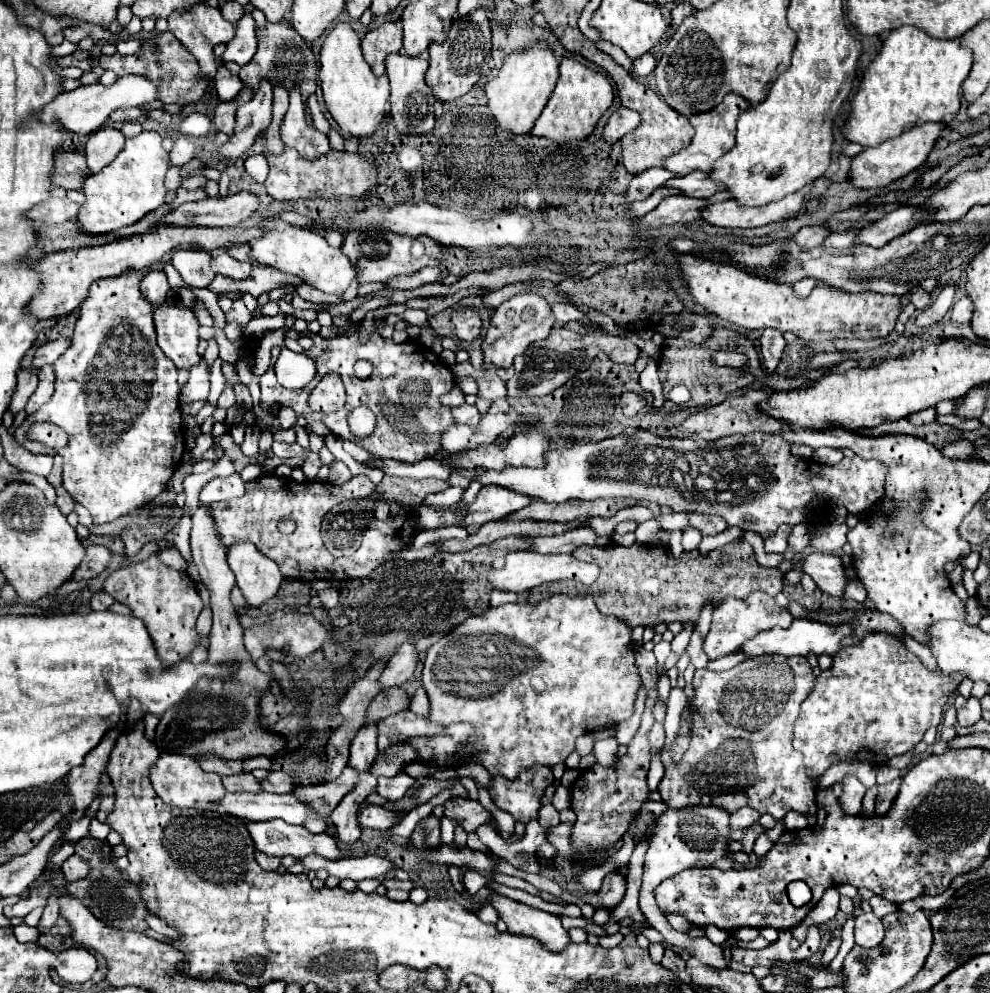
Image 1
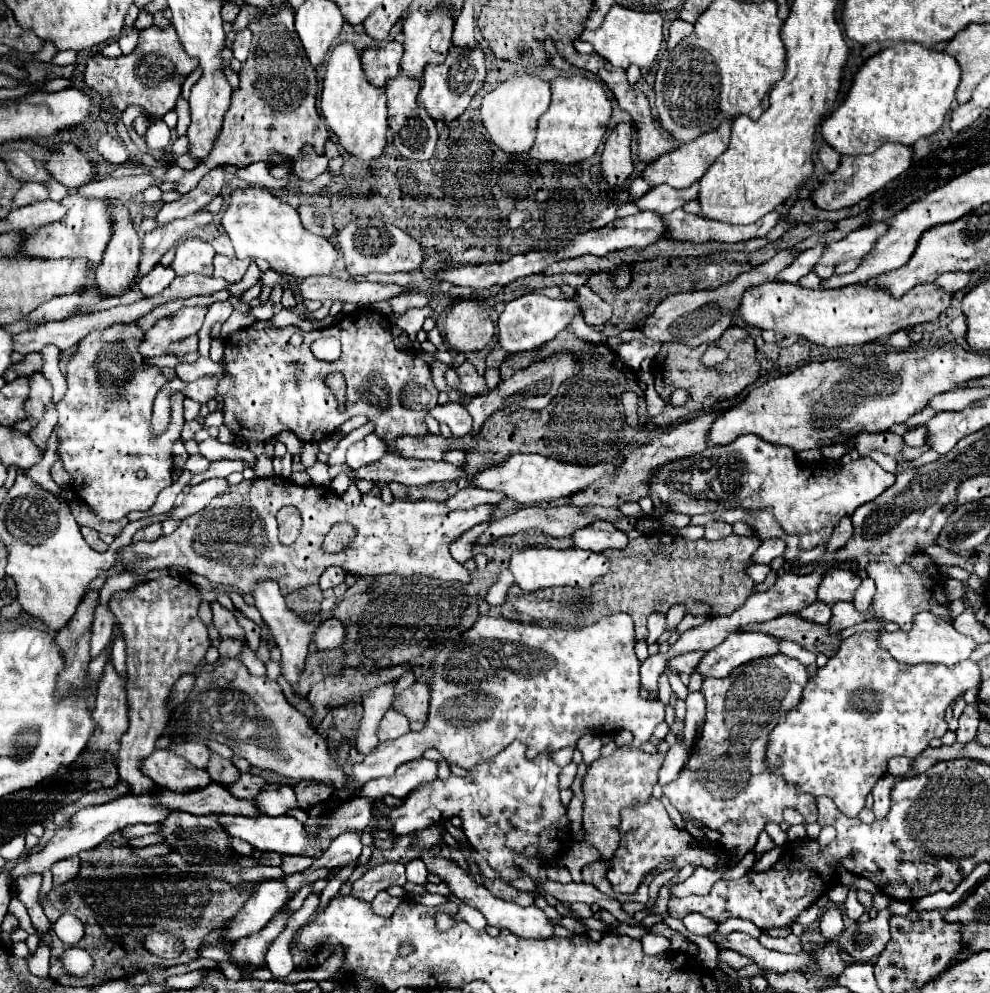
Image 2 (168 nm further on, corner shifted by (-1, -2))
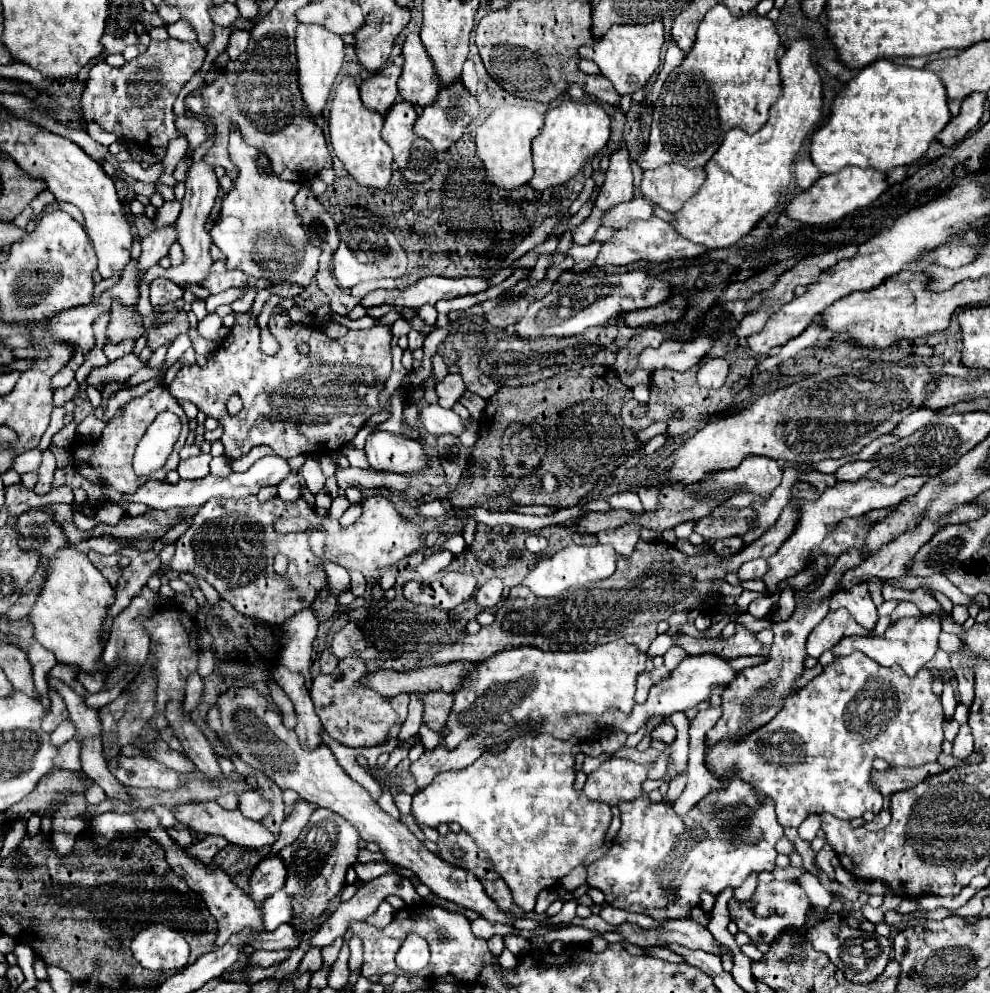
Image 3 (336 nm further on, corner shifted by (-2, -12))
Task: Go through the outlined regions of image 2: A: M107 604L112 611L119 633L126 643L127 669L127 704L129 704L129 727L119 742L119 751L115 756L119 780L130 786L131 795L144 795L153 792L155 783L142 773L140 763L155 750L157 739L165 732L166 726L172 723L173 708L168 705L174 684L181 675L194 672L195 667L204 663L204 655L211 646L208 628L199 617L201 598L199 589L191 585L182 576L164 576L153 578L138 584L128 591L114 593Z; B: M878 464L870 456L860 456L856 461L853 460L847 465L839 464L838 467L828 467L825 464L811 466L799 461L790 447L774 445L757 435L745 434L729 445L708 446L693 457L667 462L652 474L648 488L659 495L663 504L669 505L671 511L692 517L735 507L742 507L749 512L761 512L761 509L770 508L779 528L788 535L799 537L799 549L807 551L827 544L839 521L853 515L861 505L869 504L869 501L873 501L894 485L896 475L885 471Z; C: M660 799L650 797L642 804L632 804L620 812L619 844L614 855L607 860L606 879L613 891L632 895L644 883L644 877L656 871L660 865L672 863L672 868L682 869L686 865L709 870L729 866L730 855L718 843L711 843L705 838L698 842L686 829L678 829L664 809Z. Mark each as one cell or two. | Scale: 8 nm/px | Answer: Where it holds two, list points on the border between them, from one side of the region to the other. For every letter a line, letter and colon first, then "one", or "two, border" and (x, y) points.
A: one
B: one
C: one

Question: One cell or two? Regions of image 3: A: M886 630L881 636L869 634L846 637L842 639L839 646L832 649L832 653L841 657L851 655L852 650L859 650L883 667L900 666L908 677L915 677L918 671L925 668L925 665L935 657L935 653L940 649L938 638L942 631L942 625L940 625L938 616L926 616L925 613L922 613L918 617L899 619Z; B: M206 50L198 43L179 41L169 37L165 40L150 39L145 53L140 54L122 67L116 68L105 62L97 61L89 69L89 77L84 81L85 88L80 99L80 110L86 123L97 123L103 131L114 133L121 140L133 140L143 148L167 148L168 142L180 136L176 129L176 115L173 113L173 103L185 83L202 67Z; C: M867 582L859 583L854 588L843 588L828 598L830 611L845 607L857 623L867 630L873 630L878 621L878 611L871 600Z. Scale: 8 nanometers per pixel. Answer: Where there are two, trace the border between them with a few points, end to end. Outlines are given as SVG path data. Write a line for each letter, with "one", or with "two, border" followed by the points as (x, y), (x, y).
A: one
B: one
C: one

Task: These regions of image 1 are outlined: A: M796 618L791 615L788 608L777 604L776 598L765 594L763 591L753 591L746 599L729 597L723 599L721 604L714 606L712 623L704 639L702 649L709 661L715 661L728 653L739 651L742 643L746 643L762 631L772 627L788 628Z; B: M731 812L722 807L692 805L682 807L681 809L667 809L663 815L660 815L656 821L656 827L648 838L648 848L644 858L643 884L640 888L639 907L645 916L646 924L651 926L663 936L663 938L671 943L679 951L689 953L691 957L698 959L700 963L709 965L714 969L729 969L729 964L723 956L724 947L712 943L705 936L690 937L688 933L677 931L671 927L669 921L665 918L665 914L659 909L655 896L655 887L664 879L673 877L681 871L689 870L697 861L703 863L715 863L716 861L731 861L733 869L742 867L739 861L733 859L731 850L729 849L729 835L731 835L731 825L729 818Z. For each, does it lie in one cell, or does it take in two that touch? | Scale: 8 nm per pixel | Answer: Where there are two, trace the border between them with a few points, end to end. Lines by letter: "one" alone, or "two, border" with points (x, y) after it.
A: one
B: one

